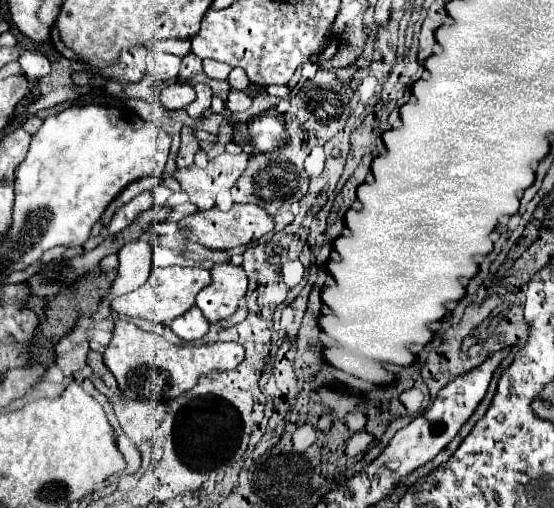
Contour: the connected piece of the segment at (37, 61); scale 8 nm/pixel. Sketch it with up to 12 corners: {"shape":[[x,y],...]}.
{"shape":[[34,51],[20,55],[22,73],[40,79],[50,73],[50,61]]}

